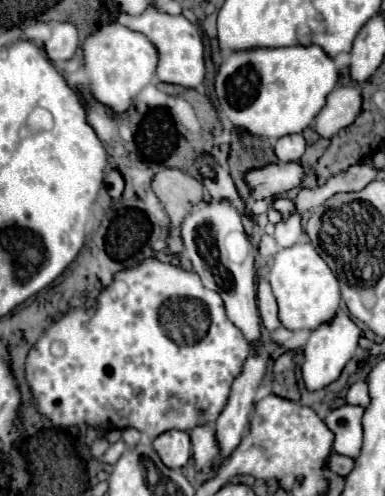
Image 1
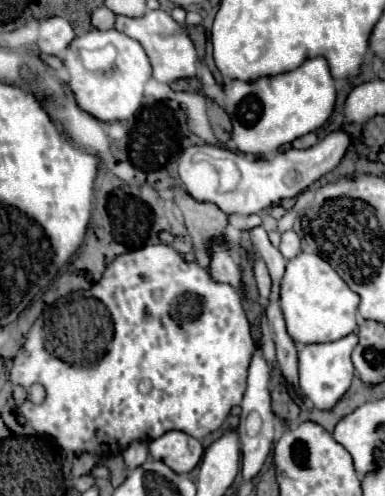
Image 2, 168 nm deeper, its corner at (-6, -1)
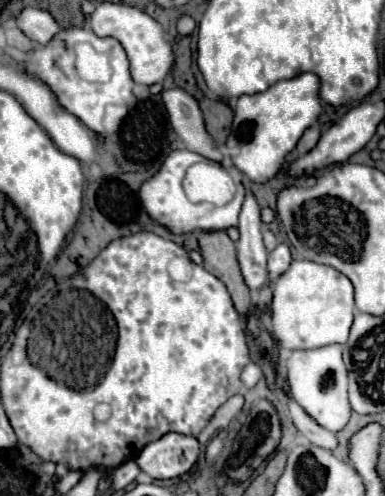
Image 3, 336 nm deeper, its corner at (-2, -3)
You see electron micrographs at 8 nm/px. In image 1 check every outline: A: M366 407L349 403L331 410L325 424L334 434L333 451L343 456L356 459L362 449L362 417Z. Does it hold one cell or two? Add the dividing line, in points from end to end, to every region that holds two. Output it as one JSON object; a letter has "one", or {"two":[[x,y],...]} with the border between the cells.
{"A":"one"}

